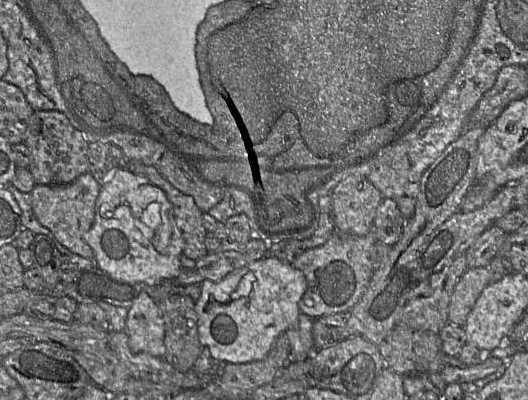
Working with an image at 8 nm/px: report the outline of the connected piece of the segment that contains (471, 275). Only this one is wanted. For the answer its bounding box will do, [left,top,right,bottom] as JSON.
[448,267,491,326]

